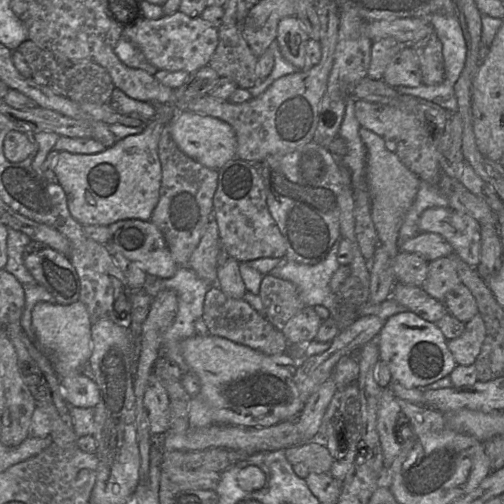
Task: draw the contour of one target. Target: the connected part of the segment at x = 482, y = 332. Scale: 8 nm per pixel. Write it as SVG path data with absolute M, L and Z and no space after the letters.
M480 313L465 323L463 333L452 340L447 340L447 347L458 365L475 364L486 337L485 323Z

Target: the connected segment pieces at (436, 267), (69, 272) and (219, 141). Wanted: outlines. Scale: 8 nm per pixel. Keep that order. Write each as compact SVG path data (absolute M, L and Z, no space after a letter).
M444 256L429 262L422 288L433 298L443 302L445 295L460 283L454 259Z
M31 240L23 253L26 268L38 284L45 287L58 304L69 305L80 299L80 279L70 258L42 242Z
M180 111L170 123L172 137L177 146L202 165L219 170L230 160L237 158L237 139L233 127L214 117L191 111Z

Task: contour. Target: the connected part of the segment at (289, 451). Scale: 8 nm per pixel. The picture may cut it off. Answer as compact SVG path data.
M301 442L285 449L285 456L291 464L303 463L316 473L329 473L334 458L320 442Z

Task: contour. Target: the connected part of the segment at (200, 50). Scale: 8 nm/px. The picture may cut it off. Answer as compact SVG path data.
M180 11L160 19L143 18L123 29L123 36L136 46L158 70L186 71L189 74L209 65L219 43L218 28L201 16L190 17Z

